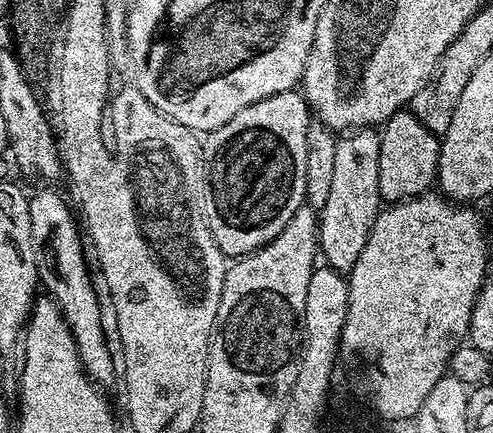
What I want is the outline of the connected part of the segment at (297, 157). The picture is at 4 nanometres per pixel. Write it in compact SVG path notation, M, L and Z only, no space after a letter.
M300 91L280 92L239 110L231 122L204 137L201 153L205 167L205 217L219 250L227 258L257 252L291 222L295 210L306 203L307 130L311 113Z

